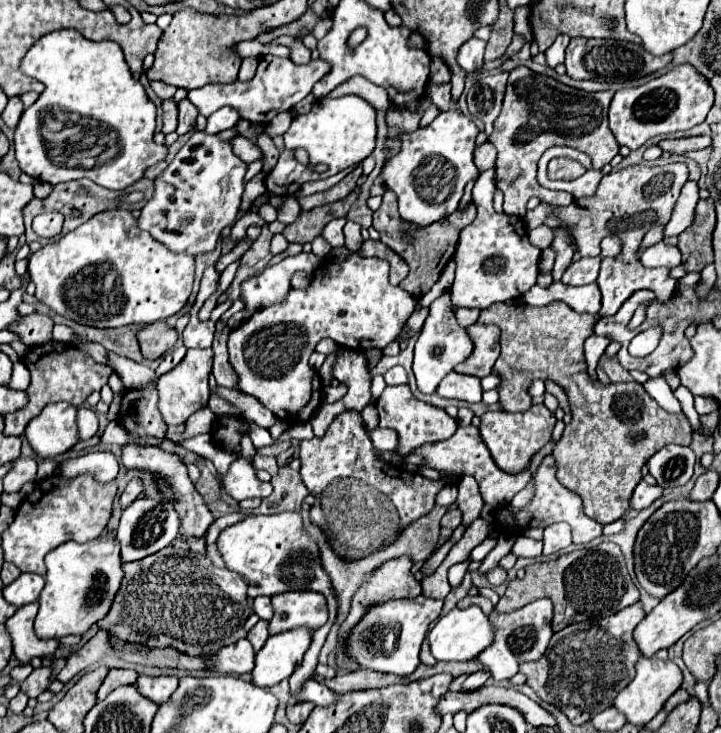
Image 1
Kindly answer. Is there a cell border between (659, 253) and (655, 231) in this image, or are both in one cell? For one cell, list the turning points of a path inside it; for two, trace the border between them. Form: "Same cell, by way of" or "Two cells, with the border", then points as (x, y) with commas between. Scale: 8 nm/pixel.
Two cells, with the border (638, 260), (641, 258), (643, 251), (647, 249), (647, 247), (653, 246), (655, 243), (661, 242), (663, 239)

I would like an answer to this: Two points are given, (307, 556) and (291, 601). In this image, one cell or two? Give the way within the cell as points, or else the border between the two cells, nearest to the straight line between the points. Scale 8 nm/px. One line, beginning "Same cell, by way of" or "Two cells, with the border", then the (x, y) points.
Two cells, with the border (271, 597), (294, 590), (313, 590), (315, 593), (324, 594), (329, 606), (329, 620), (327, 624), (319, 627), (313, 633)

